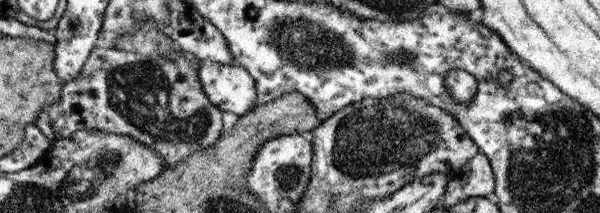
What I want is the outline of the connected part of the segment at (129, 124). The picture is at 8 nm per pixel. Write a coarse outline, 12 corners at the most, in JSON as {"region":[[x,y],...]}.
{"region":[[96,46],[34,125],[129,135],[166,168],[215,145],[223,111],[187,50]]}

